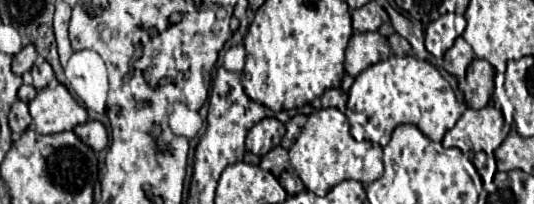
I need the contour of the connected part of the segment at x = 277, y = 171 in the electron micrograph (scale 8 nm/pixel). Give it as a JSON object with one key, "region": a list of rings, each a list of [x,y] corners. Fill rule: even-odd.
{"region":[[[275,147],[271,149],[267,155],[261,157],[261,165],[259,165],[263,171],[269,171],[273,173],[275,177],[279,177],[283,171],[289,169],[289,157],[287,157],[287,151],[283,147]]]}

